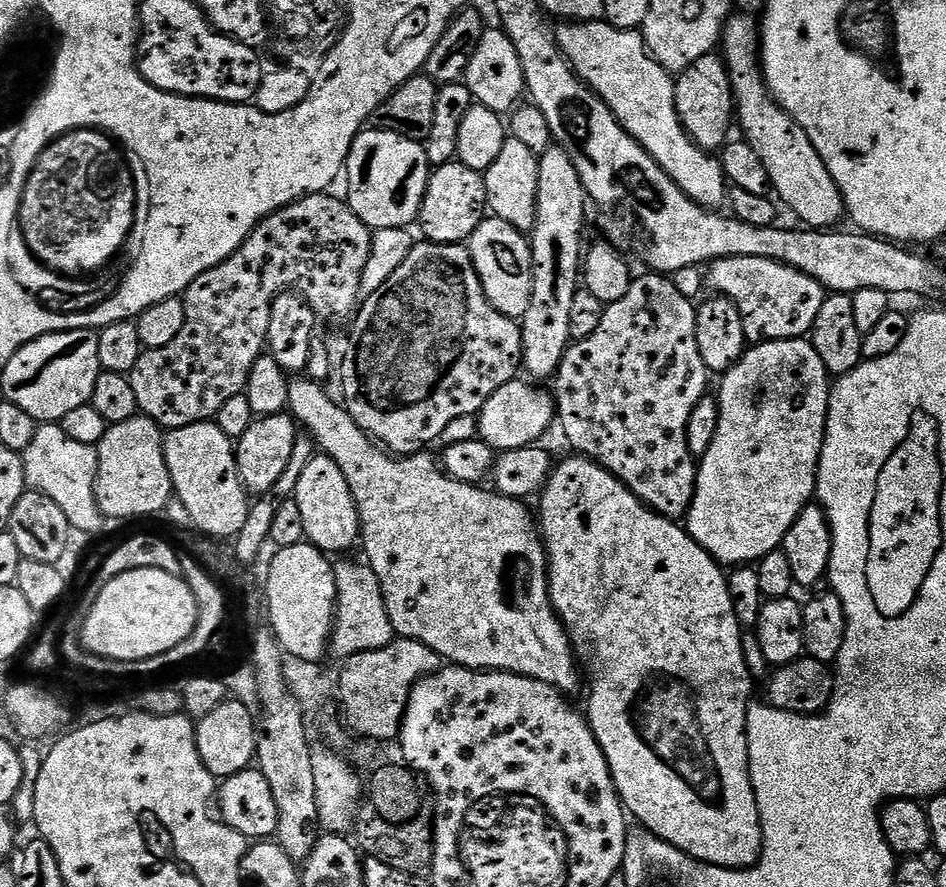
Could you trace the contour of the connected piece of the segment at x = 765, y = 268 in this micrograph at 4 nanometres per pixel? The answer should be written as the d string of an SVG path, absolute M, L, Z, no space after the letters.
M731 256L713 260L707 265L706 272L711 291L726 297L730 302L734 302L734 306L738 306L738 314L744 323L744 333L748 344L752 346L764 344L768 340L799 340L807 337L814 326L814 318L818 318L818 310L822 310L822 302L826 295L826 289L817 280L810 278L810 274L766 258Z

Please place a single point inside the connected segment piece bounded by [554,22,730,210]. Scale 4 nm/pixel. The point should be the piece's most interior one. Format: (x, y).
(614, 62)

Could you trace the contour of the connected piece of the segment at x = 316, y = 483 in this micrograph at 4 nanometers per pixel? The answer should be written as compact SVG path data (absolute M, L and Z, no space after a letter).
M317 454L310 466L306 466L294 498L298 502L298 510L302 513L302 526L307 543L313 544L325 554L344 552L355 544L357 547L361 539L360 515L350 494L350 486L346 486L346 478L342 478L342 470L334 466L329 456Z

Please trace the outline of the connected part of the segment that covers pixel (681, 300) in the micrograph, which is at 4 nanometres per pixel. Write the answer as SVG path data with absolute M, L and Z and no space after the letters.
M664 274L647 275L637 275L633 279L630 290L626 290L626 294L622 294L622 298L618 298L618 302L605 307L602 322L598 326L598 330L594 330L594 334L590 334L584 340L569 343L560 363L560 369L554 377L554 385L556 384L554 399L558 413L558 428L560 424L573 453L587 456L594 463L601 464L607 472L617 476L643 504L647 504L658 514L667 516L669 520L679 521L681 518L687 517L688 508L696 496L696 473L698 471L697 457L690 454L690 446L686 442L686 422L690 422L690 410L694 410L694 406L698 406L700 399L709 391L710 373L708 367L702 362L702 354L698 354L697 305L695 303L692 305L684 297L683 290L672 281L675 279Z

